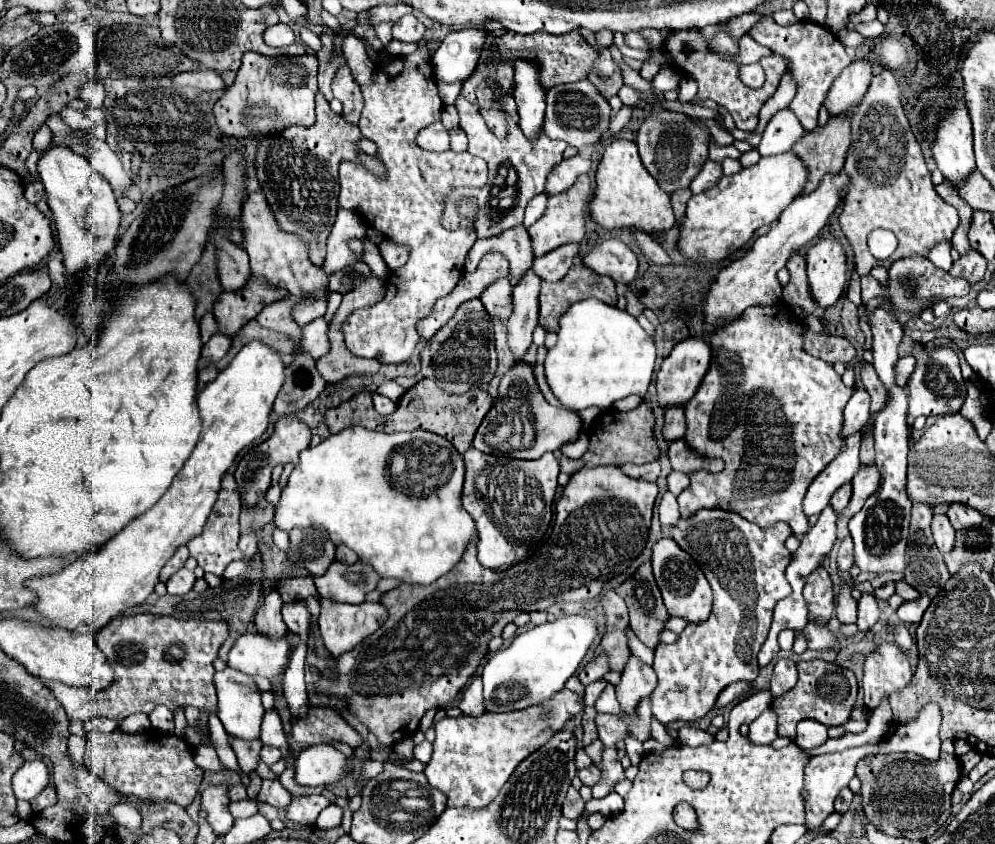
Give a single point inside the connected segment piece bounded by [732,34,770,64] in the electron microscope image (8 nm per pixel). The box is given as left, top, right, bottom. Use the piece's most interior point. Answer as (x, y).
(750, 51)

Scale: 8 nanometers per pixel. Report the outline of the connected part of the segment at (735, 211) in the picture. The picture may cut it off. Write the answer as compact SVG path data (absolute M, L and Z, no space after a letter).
M794 152L764 156L756 166L744 168L734 176L722 176L718 186L692 196L686 218L680 224L678 250L696 264L718 262L742 248L760 226L778 220L778 214L800 194L806 184L806 166Z

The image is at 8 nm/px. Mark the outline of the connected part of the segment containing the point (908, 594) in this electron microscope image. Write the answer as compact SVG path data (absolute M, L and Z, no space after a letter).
M900 580L895 584L895 593L901 596L904 601L916 600L920 597L920 593L914 590L910 585L906 584L904 580Z

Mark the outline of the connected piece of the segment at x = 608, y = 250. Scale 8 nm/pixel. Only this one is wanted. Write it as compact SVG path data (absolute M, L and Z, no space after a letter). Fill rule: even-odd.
M606 240L594 246L584 258L582 264L594 270L596 274L610 276L614 282L630 284L636 278L638 260L636 254L620 240Z

